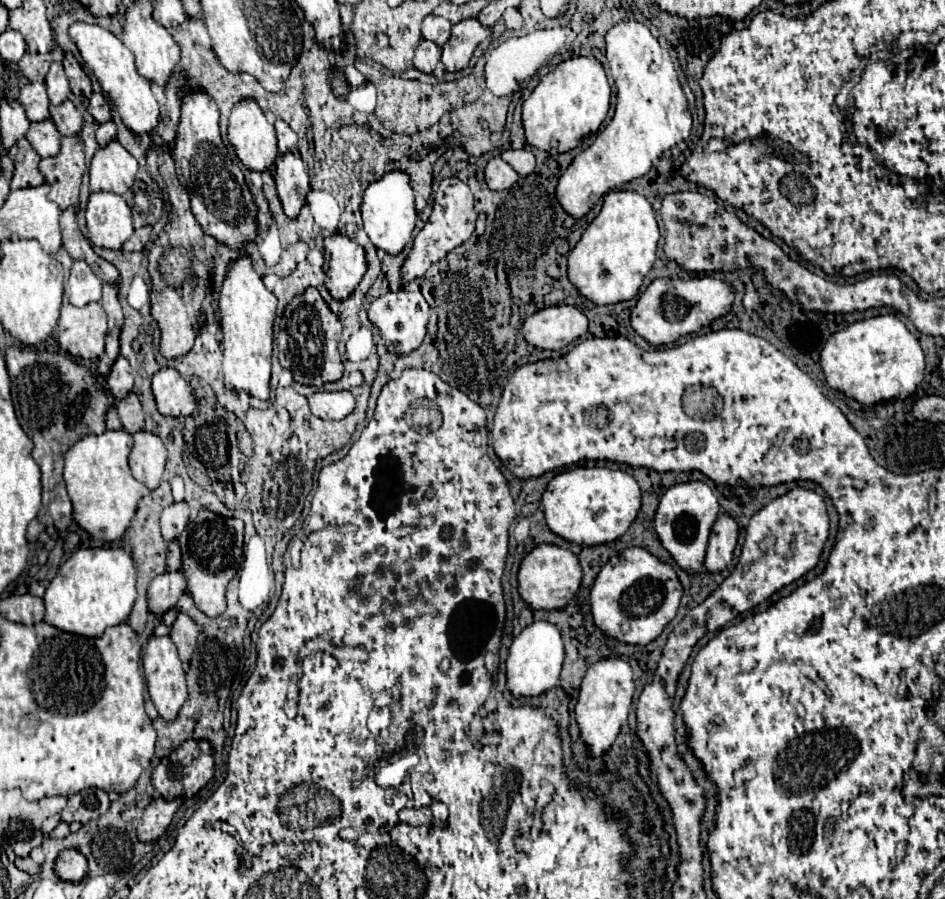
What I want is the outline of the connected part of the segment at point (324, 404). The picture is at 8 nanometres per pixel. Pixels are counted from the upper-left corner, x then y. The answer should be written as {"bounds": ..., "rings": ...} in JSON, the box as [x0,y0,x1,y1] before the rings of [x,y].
{"bounds":[308,390,356,420],"rings":[[[322,390],[322,392],[312,394],[308,402],[310,402],[312,414],[322,420],[342,420],[356,406],[356,400],[352,392],[348,390],[342,390],[342,392],[324,392]]]}

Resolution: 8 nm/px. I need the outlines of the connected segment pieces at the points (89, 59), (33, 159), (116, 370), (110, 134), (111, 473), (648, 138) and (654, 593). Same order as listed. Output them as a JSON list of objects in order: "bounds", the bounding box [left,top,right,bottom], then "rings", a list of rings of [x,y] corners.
[{"bounds":[68,22,160,136],"rings":[[[74,22],[68,28],[68,34],[72,38],[72,42],[78,46],[80,56],[84,60],[84,64],[88,66],[88,70],[98,78],[102,92],[106,92],[110,96],[110,100],[114,102],[122,122],[140,136],[150,136],[160,120],[160,110],[158,110],[158,102],[150,90],[148,80],[144,80],[138,72],[136,72],[136,64],[134,64],[134,56],[132,52],[124,46],[124,42],[114,36],[112,32],[96,26],[96,24],[86,24],[86,22]]]},{"bounds":[8,138,44,190],"rings":[[[20,138],[10,150],[8,156],[12,158],[16,170],[14,170],[14,178],[10,184],[10,190],[18,190],[18,188],[32,188],[32,186],[40,186],[44,184],[44,176],[38,170],[40,164],[40,156],[36,154],[36,150],[28,144],[26,138]]]},{"bounds":[108,358,134,400],"rings":[[[118,358],[112,366],[112,372],[108,376],[108,388],[114,394],[116,400],[122,400],[126,394],[132,392],[134,386],[134,378],[132,378],[132,368],[128,364],[126,358]]]},{"bounds":[96,120,116,148],"rings":[[[108,120],[108,122],[104,122],[104,124],[100,124],[98,126],[98,130],[96,130],[96,142],[104,148],[110,140],[114,140],[116,138],[116,124],[112,122],[112,120]]]},{"bounds":[64,430,142,542],"rings":[[[106,430],[100,436],[86,436],[66,452],[64,482],[72,500],[76,524],[100,542],[120,540],[130,526],[142,498],[142,484],[130,474],[128,454],[132,436],[124,430]]]},{"bounds":[556,20,692,220],"rings":[[[624,20],[612,26],[606,34],[606,58],[618,90],[614,118],[598,132],[596,142],[572,160],[556,186],[560,206],[576,220],[586,216],[608,190],[648,174],[652,162],[662,152],[686,140],[692,128],[688,100],[674,64],[648,26],[636,20]]]},{"bounds":[590,548,680,646],"rings":[[[626,548],[612,556],[596,576],[590,588],[590,610],[594,624],[608,636],[624,644],[646,646],[676,616],[680,598],[680,580],[668,564],[644,548]]]}]

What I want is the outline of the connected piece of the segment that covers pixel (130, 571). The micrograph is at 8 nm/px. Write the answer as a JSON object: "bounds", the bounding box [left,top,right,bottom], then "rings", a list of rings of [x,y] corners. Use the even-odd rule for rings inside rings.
{"bounds":[44,548,136,636],"rings":[[[80,548],[58,568],[44,594],[44,622],[80,636],[100,636],[108,626],[124,622],[136,600],[136,568],[124,548]]]}

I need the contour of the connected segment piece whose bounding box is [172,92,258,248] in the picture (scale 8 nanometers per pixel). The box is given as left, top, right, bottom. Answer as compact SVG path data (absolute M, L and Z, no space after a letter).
M188 92L180 104L180 124L174 138L172 158L176 160L176 174L190 194L192 212L202 230L230 248L256 238L256 204L244 182L242 170L232 162L226 146L222 144L218 128L218 108L206 92Z

